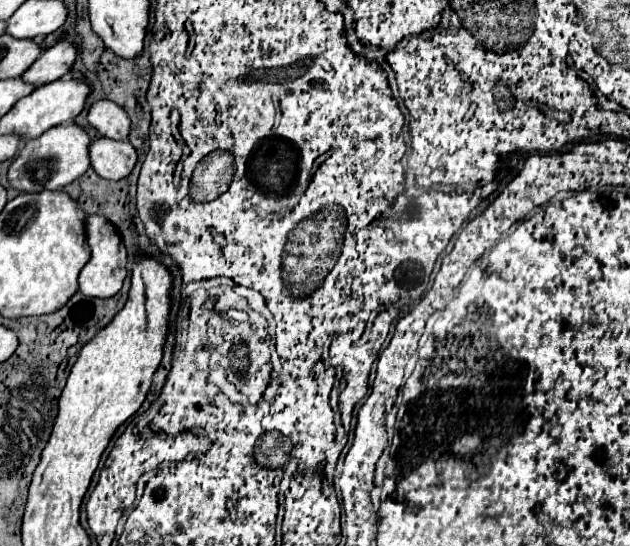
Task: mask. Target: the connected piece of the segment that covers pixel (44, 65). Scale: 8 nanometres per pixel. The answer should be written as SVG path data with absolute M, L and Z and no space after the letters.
M56 43L54 47L46 49L32 65L22 73L22 81L30 85L46 85L52 83L68 73L76 59L74 43Z

